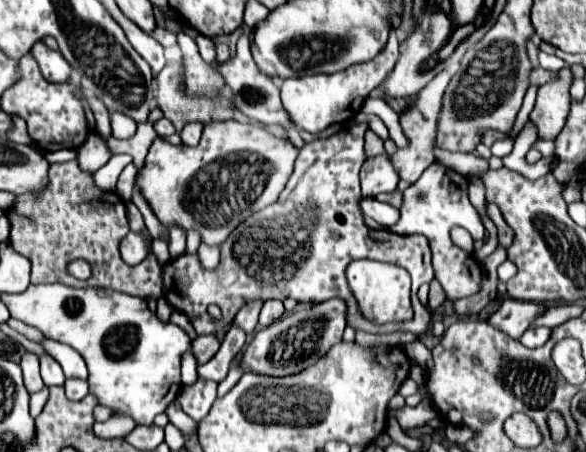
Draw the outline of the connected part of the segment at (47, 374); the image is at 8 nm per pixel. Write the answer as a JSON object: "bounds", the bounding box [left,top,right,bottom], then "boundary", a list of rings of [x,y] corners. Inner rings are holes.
{"bounds":[40,355,64,387],"boundary":[[[50,355],[41,356],[40,375],[44,379],[44,383],[48,387],[52,385],[64,385],[64,373],[62,373],[62,367],[56,359],[52,359]]]}

